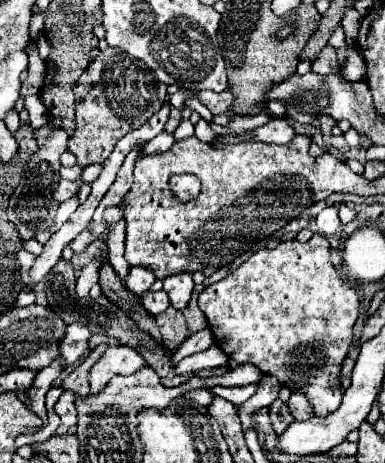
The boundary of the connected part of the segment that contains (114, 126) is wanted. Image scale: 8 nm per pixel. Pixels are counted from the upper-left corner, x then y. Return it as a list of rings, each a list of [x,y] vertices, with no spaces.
[[[116,47],[102,49],[74,85],[76,131],[68,139],[68,151],[76,155],[80,167],[102,163],[112,153],[116,141],[148,121],[166,97],[166,85],[142,61],[132,61],[132,57]]]

